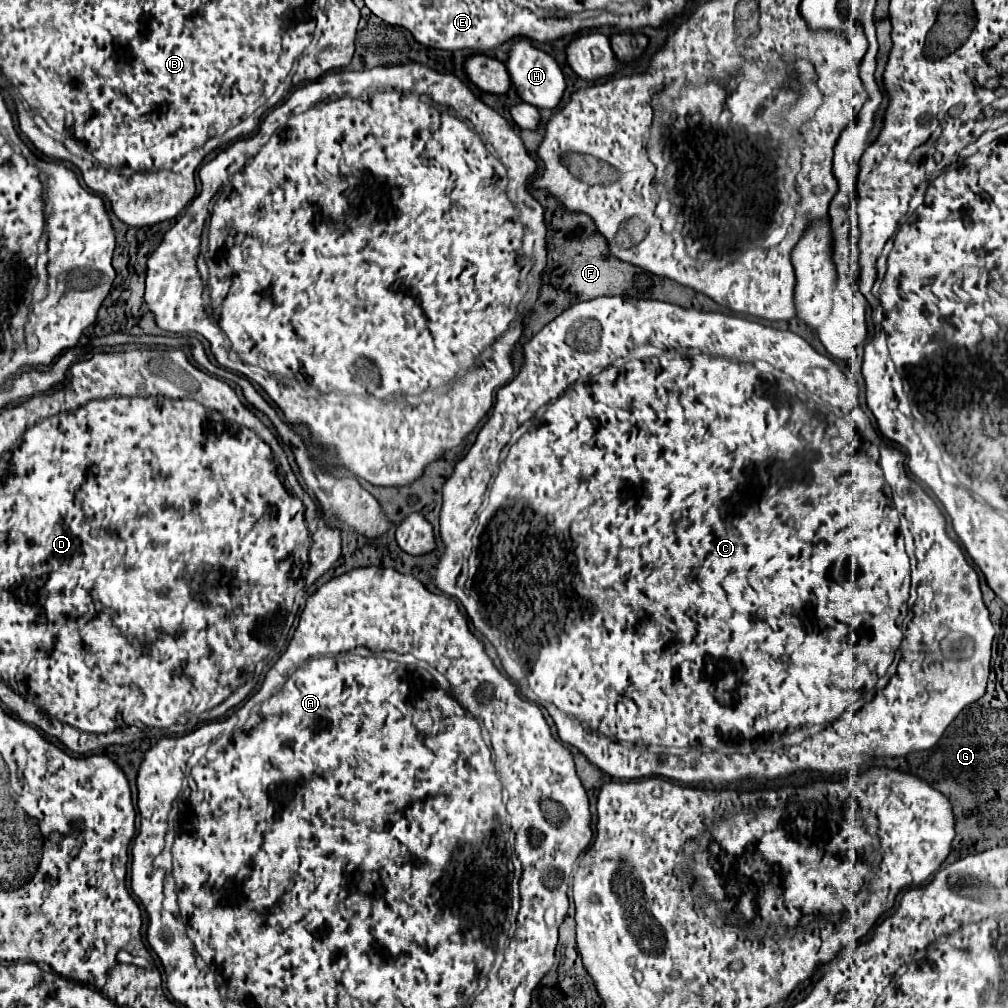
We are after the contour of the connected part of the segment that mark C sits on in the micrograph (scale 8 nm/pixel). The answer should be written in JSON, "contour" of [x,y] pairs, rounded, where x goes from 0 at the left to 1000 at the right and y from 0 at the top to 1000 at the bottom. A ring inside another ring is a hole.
{"contour":[[[592,295],[592,297],[586,297],[586,299],[578,299],[578,301],[572,301],[572,303],[568,303],[568,305],[564,305],[564,307],[563,307],[563,309],[559,309],[559,311],[557,311],[557,313],[555,313],[555,314],[553,314],[553,316],[549,316],[549,318],[547,318],[547,320],[545,320],[545,322],[541,322],[541,324],[539,324],[539,326],[537,326],[537,328],[535,328],[535,330],[533,330],[533,332],[531,332],[531,334],[529,334],[529,336],[527,336],[527,338],[525,338],[525,340],[521,340],[521,344],[519,344],[519,350],[521,350],[521,360],[519,360],[519,364],[517,364],[517,368],[515,368],[515,372],[513,372],[513,374],[511,374],[511,376],[509,376],[509,378],[507,378],[507,380],[503,380],[503,382],[499,382],[499,384],[497,384],[497,386],[495,386],[495,390],[493,390],[493,398],[491,398],[491,402],[489,402],[489,410],[487,410],[487,414],[485,414],[485,416],[483,416],[483,420],[481,420],[481,422],[479,422],[479,426],[477,426],[477,428],[475,428],[475,432],[473,432],[473,438],[471,438],[471,441],[469,441],[469,443],[467,443],[467,445],[465,445],[465,449],[463,449],[463,451],[461,451],[461,453],[459,453],[459,455],[457,455],[457,457],[455,457],[455,459],[453,459],[453,461],[451,461],[451,467],[449,467],[449,471],[447,471],[447,473],[445,473],[445,475],[443,475],[443,479],[441,479],[441,481],[439,481],[439,503],[438,503],[438,533],[439,533],[439,539],[441,539],[441,549],[439,549],[439,553],[438,553],[438,557],[436,557],[436,561],[434,561],[434,582],[436,582],[436,584],[438,584],[438,586],[439,586],[439,588],[443,588],[443,590],[445,590],[445,591],[447,591],[447,592],[449,592],[449,593],[451,593],[451,594],[453,594],[453,595],[454,595],[454,596],[455,596],[455,597],[456,597],[456,598],[457,598],[457,599],[458,599],[458,600],[459,600],[459,601],[460,601],[460,603],[461,603],[461,605],[462,605],[462,610],[463,610],[463,612],[464,612],[464,613],[465,613],[465,614],[466,614],[466,615],[467,615],[467,616],[468,616],[468,618],[469,618],[469,620],[470,620],[470,622],[471,622],[471,624],[472,624],[472,625],[473,625],[473,626],[475,626],[475,628],[477,628],[477,630],[481,630],[481,632],[483,632],[483,634],[485,634],[485,636],[487,636],[487,638],[489,638],[489,642],[491,642],[491,644],[493,644],[493,648],[495,648],[495,652],[497,652],[497,656],[499,656],[499,662],[501,662],[501,666],[503,666],[503,664],[505,664],[505,668],[507,668],[507,670],[509,670],[509,672],[511,672],[511,674],[513,674],[513,678],[515,678],[515,680],[517,680],[517,686],[516,686],[516,688],[517,688],[517,688],[518,688],[518,689],[519,689],[519,690],[521,690],[521,691],[522,691],[522,692],[523,692],[523,693],[524,693],[524,694],[526,694],[526,695],[531,695],[531,697],[532,697],[532,698],[533,698],[533,699],[535,699],[535,700],[539,700],[539,701],[541,701],[541,703],[543,703],[543,705],[545,705],[545,709],[547,709],[547,713],[549,713],[549,715],[551,715],[551,719],[553,719],[553,725],[555,725],[555,733],[557,733],[557,735],[559,735],[559,737],[563,737],[563,739],[568,739],[568,741],[572,741],[572,743],[574,743],[574,745],[576,745],[576,747],[578,747],[578,749],[580,749],[580,751],[582,751],[582,753],[584,753],[584,755],[586,755],[586,757],[588,757],[588,759],[592,759],[592,761],[594,761],[594,763],[596,763],[596,765],[600,765],[600,767],[602,767],[602,769],[606,769],[606,771],[614,771],[614,773],[636,773],[636,771],[648,771],[648,769],[656,769],[656,771],[662,771],[662,773],[670,773],[670,775],[676,775],[676,777],[697,777],[697,775],[701,775],[701,777],[705,777],[705,779],[709,779],[709,781],[721,781],[721,779],[725,779],[725,777],[729,777],[729,775],[733,775],[733,773],[747,773],[747,775],[749,775],[749,777],[755,777],[755,775],[759,775],[759,773],[769,773],[769,771],[775,771],[775,769],[785,769],[785,767],[787,767],[787,765],[795,765],[795,763],[809,763],[809,765],[814,765],[814,767],[821,767],[821,768],[818,768],[818,769],[821,769],[821,770],[832,770],[832,771],[836,771],[836,769],[840,769],[840,767],[842,767],[842,765],[844,765],[844,763],[854,763],[854,761],[856,761],[856,759],[858,759],[858,757],[860,757],[860,753],[862,753],[862,751],[894,751],[894,749],[900,749],[900,747],[906,747],[906,745],[914,745],[914,743],[924,743],[924,741],[926,741],[926,739],[928,739],[928,737],[930,737],[930,735],[932,735],[932,731],[934,731],[934,729],[936,729],[936,725],[938,725],[938,723],[939,723],[939,721],[941,721],[941,717],[943,717],[943,715],[945,715],[945,713],[947,713],[947,711],[949,711],[949,709],[951,709],[951,705],[953,705],[953,703],[957,703],[957,701],[959,701],[959,699],[963,699],[963,697],[967,697],[967,695],[969,695],[969,693],[971,693],[971,691],[975,691],[975,688],[977,688],[977,680],[979,680],[979,672],[981,672],[981,669],[982,669],[982,664],[983,664],[983,663],[982,663],[982,658],[983,658],[983,638],[985,638],[985,620],[983,620],[983,614],[981,614],[981,606],[979,606],[979,602],[977,602],[977,598],[975,598],[975,594],[973,594],[973,584],[971,584],[971,571],[970,571],[970,569],[969,569],[969,567],[968,567],[968,566],[967,566],[967,564],[966,564],[966,563],[965,563],[965,563],[964,563],[964,562],[963,562],[963,561],[962,561],[962,560],[961,560],[961,558],[960,558],[960,557],[959,557],[959,555],[958,555],[958,553],[959,553],[959,552],[958,552],[958,551],[957,551],[957,549],[958,549],[958,547],[957,547],[957,546],[956,546],[956,544],[957,544],[957,541],[955,541],[955,537],[953,537],[953,535],[951,535],[951,531],[949,531],[949,536],[946,536],[946,535],[944,535],[944,534],[943,534],[943,533],[942,533],[942,532],[941,532],[941,531],[940,531],[940,529],[939,529],[939,526],[940,526],[940,525],[939,525],[939,524],[941,524],[941,523],[942,523],[942,524],[943,524],[943,523],[944,523],[944,524],[945,524],[945,519],[943,519],[943,513],[941,513],[941,509],[939,509],[939,507],[938,507],[938,503],[937,503],[937,504],[936,504],[936,499],[934,499],[934,497],[932,497],[932,495],[930,495],[930,491],[928,491],[928,489],[926,489],[926,487],[924,487],[924,485],[922,485],[922,483],[920,483],[920,481],[918,481],[918,479],[916,479],[916,477],[914,477],[914,475],[910,475],[910,473],[908,473],[908,471],[906,471],[906,469],[904,469],[904,465],[902,465],[902,457],[900,457],[900,453],[902,453],[902,451],[900,451],[900,445],[898,445],[898,443],[896,443],[896,444],[897,444],[897,446],[898,446],[898,449],[899,449],[899,450],[898,450],[898,449],[897,449],[897,447],[896,447],[896,446],[894,446],[894,441],[892,441],[892,442],[893,442],[893,446],[892,446],[892,445],[888,445],[888,443],[884,443],[884,441],[880,441],[880,439],[876,439],[876,455],[874,455],[874,459],[876,459],[876,467],[878,467],[878,475],[876,475],[876,467],[874,467],[874,461],[872,461],[872,443],[870,443],[870,441],[868,441],[868,439],[860,439],[860,438],[858,438],[858,436],[854,436],[854,435],[852,435],[852,434],[853,434],[853,433],[852,433],[852,430],[851,430],[851,429],[853,429],[853,432],[856,432],[856,434],[857,434],[857,435],[859,435],[859,434],[863,434],[863,436],[865,436],[865,435],[867,435],[867,434],[868,434],[868,433],[869,433],[869,430],[868,430],[868,428],[867,428],[867,425],[866,425],[866,424],[865,424],[865,422],[861,422],[861,421],[863,421],[863,420],[864,420],[864,419],[863,419],[863,416],[862,416],[862,414],[861,414],[861,412],[860,412],[860,411],[859,411],[859,410],[858,410],[858,409],[857,409],[857,408],[856,408],[856,406],[855,406],[855,405],[854,405],[854,403],[853,403],[853,401],[852,401],[852,385],[851,385],[851,381],[850,381],[850,378],[847,378],[847,377],[846,377],[846,375],[845,375],[845,376],[844,376],[844,378],[840,378],[840,374],[838,374],[838,372],[836,372],[836,368],[834,368],[834,365],[833,365],[833,364],[832,364],[832,363],[831,363],[831,362],[830,362],[830,361],[829,361],[829,360],[828,360],[828,359],[827,359],[827,358],[826,358],[826,357],[825,357],[825,356],[824,356],[824,355],[823,355],[823,354],[822,354],[822,353],[819,353],[819,352],[813,352],[813,350],[811,350],[811,348],[809,348],[809,346],[807,346],[807,344],[805,344],[805,342],[803,342],[803,340],[801,340],[801,338],[799,338],[799,336],[797,336],[797,334],[793,334],[793,332],[789,332],[789,330],[785,330],[785,328],[773,328],[773,326],[767,326],[767,324],[759,324],[759,322],[755,322],[755,320],[751,320],[751,318],[745,318],[745,316],[739,316],[739,314],[731,314],[731,313],[717,313],[717,311],[697,311],[697,309],[689,309],[689,307],[678,307],[678,305],[674,305],[674,303],[668,303],[668,301],[658,301],[658,299],[648,299],[648,297],[628,297],[628,295]],[[539,400],[547,400],[547,402],[545,402],[545,404],[543,404],[543,408],[541,408],[541,410],[539,410],[539,414],[537,414],[537,416],[535,416],[535,418],[531,418],[531,420],[529,420],[529,419],[527,419],[527,418],[528,418],[528,417],[529,417],[529,416],[530,416],[530,414],[531,414],[531,411],[532,411],[532,409],[533,409],[533,406],[535,406],[535,404],[539,404]],[[741,434],[747,434],[747,439],[741,439]],[[759,447],[761,447],[761,455],[749,455],[749,451],[751,451],[751,449],[759,449]],[[477,505],[479,505],[479,507],[477,507],[477,511],[475,511],[475,521],[473,521],[473,529],[475,529],[475,541],[473,541],[473,555],[475,555],[475,564],[473,564],[473,568],[471,568],[471,570],[469,570],[469,572],[467,572],[467,578],[465,578],[465,582],[463,582],[463,584],[462,584],[462,583],[460,583],[460,582],[459,582],[459,581],[461,581],[461,577],[462,577],[462,576],[463,576],[463,574],[464,574],[464,565],[465,565],[465,561],[464,561],[464,553],[465,553],[465,552],[466,552],[466,550],[467,550],[467,548],[468,548],[468,544],[469,544],[469,539],[468,539],[468,534],[469,534],[469,531],[470,531],[470,528],[471,528],[471,527],[472,527],[472,524],[471,524],[471,523],[472,523],[472,520],[471,520],[471,516],[470,516],[470,515],[471,515],[471,514],[472,514],[472,513],[473,513],[473,511],[474,511],[474,510],[475,510],[475,508],[476,508],[476,506],[477,506]],[[902,591],[903,591],[903,593],[902,593],[902,594],[901,594],[901,595],[908,595],[908,597],[907,597],[907,598],[906,598],[906,599],[905,599],[905,600],[904,600],[904,601],[903,601],[903,602],[902,602],[902,607],[904,607],[904,608],[903,608],[903,612],[902,612],[902,613],[901,613],[901,614],[897,614],[897,617],[896,617],[896,604],[898,604],[898,598],[900,598],[900,592],[902,592]],[[901,617],[902,617],[902,620],[900,620],[900,628],[898,628],[898,632],[896,632],[896,624],[894,624],[894,618],[896,618],[896,619],[901,619]],[[945,646],[963,646],[963,650],[947,650],[947,652],[945,652]],[[709,654],[711,654],[711,686],[709,686]],[[725,733],[729,733],[729,747],[727,747],[727,749],[715,749],[715,747],[711,747],[711,745],[709,745],[709,743],[713,743],[713,741],[715,741],[715,737],[723,737],[723,735],[725,735]],[[693,737],[695,737],[695,739],[699,739],[699,741],[703,741],[703,743],[707,743],[707,745],[703,745],[703,747],[695,747],[695,745],[691,745],[691,743],[689,743],[689,741],[691,741],[691,739],[693,739]],[[646,739],[656,739],[656,741],[684,741],[684,743],[682,743],[682,747],[680,747],[680,749],[678,749],[678,751],[676,751],[676,749],[666,749],[666,747],[662,747],[662,749],[652,749],[652,747],[648,747],[648,745],[644,745],[644,741],[646,741]]]}

